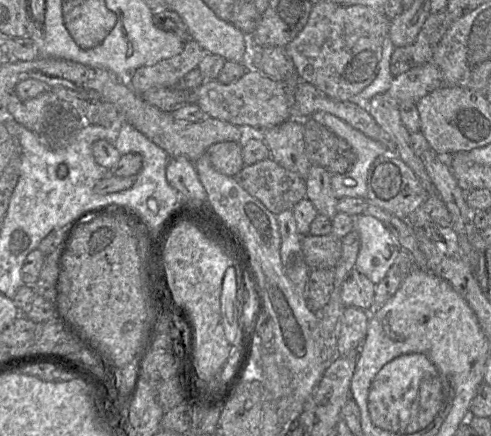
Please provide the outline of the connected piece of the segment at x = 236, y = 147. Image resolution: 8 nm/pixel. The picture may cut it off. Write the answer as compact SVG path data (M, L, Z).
M217 142L206 153L212 166L222 174L234 177L244 167L242 144L239 142Z

